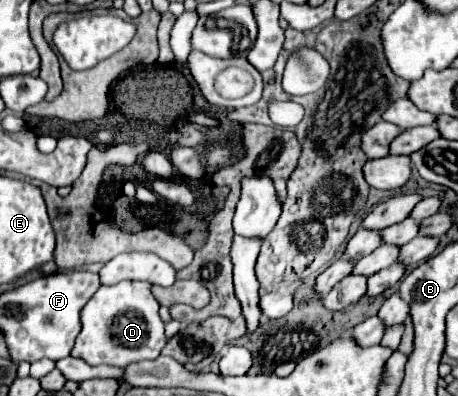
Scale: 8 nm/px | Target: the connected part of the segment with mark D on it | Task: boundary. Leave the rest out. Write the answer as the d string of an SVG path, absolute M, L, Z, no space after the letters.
M124 280L116 286L100 286L80 312L82 330L72 348L72 356L90 366L126 366L138 360L152 360L166 346L164 322L158 316L158 300L150 292L148 282Z

